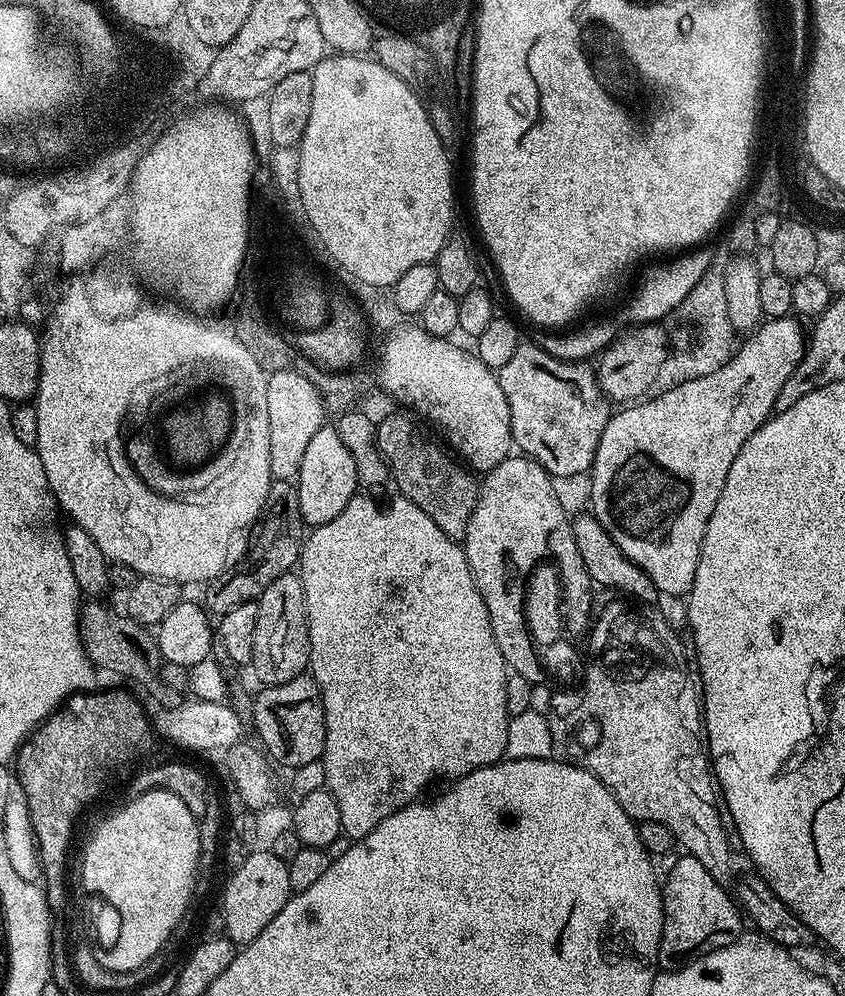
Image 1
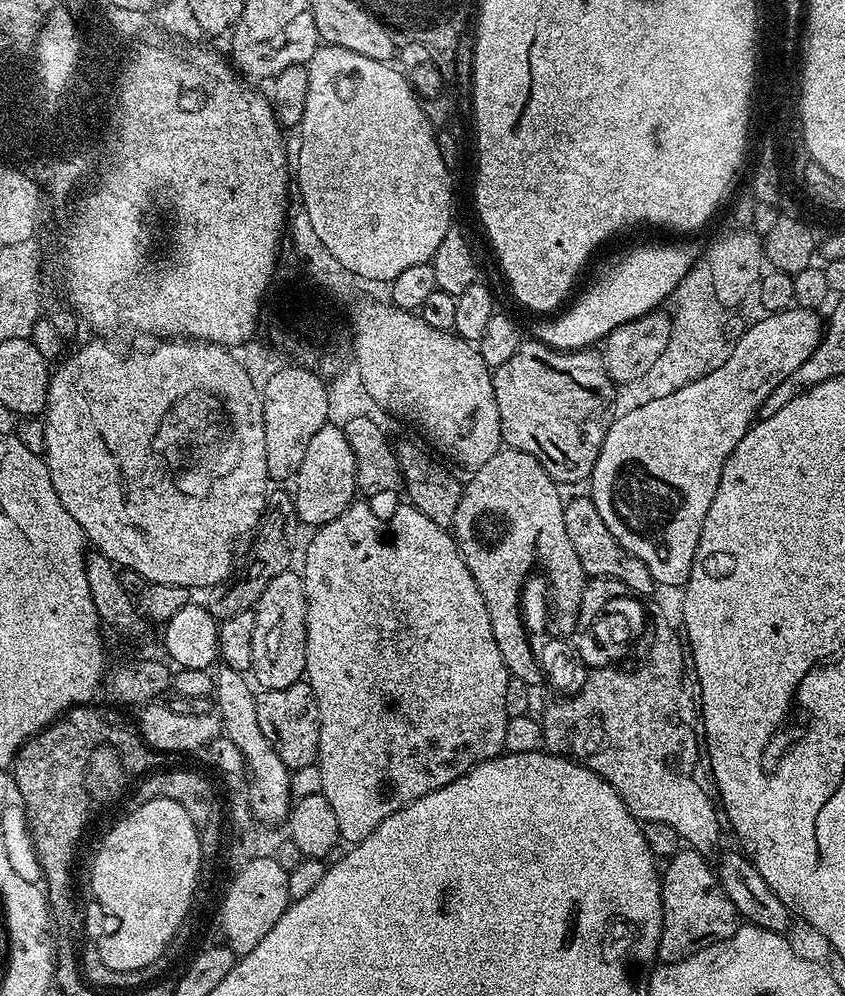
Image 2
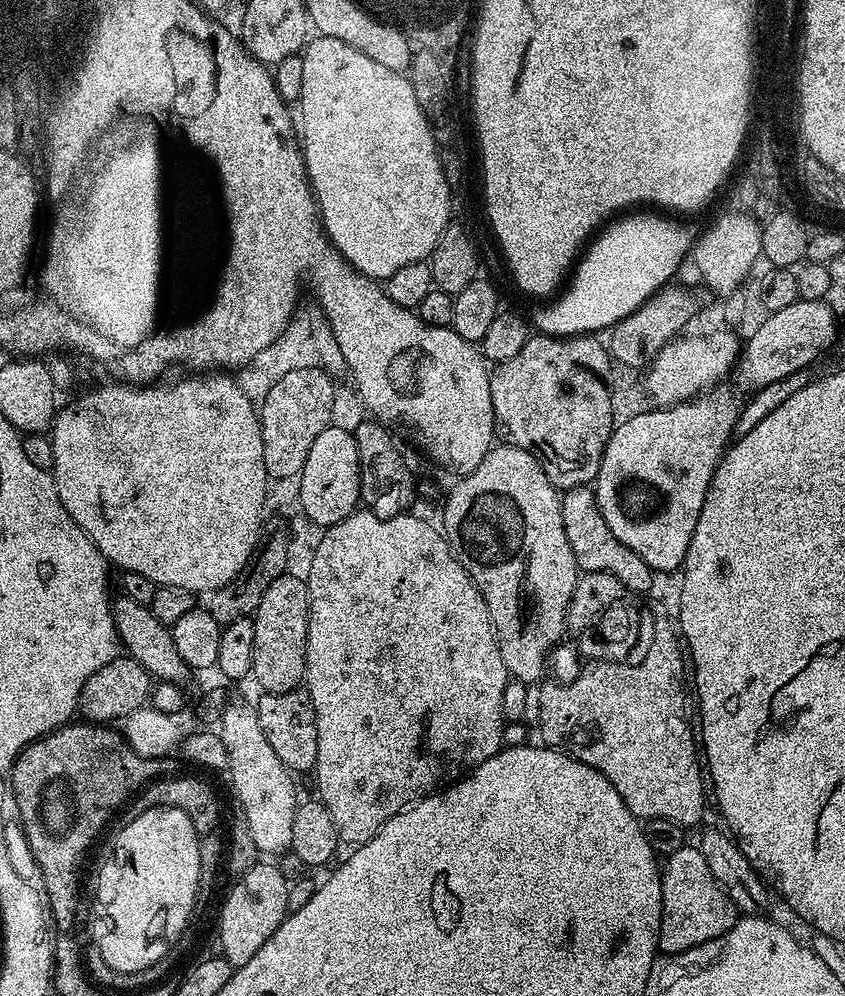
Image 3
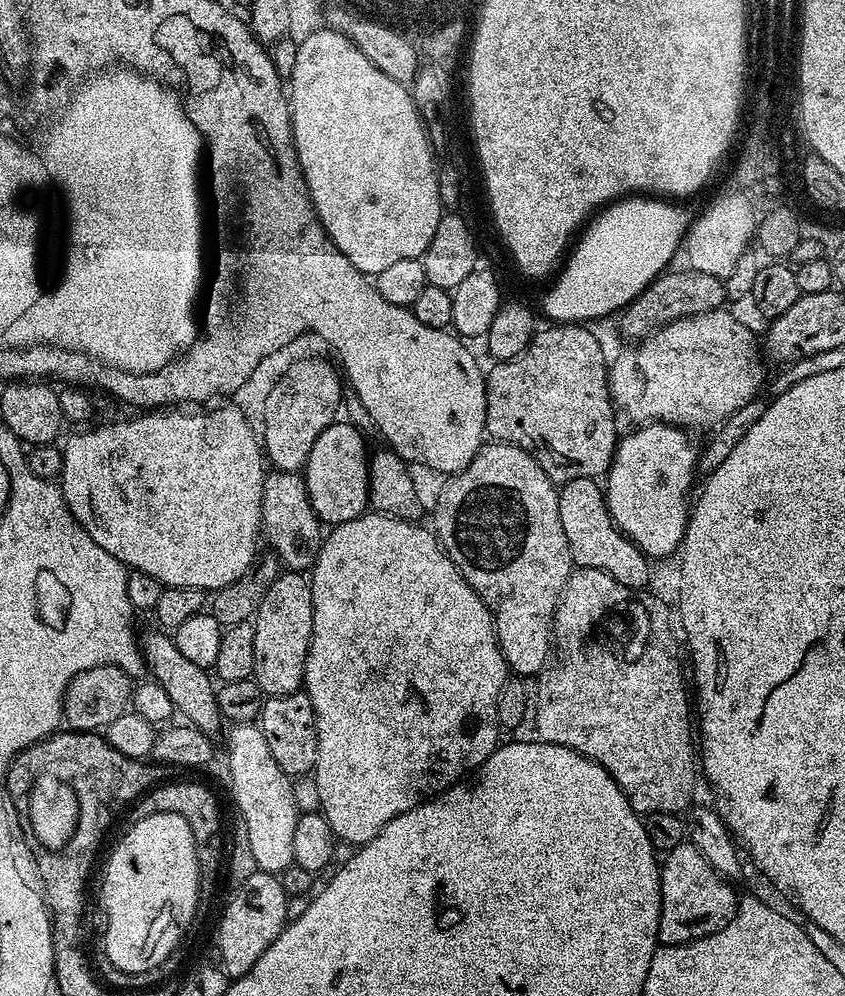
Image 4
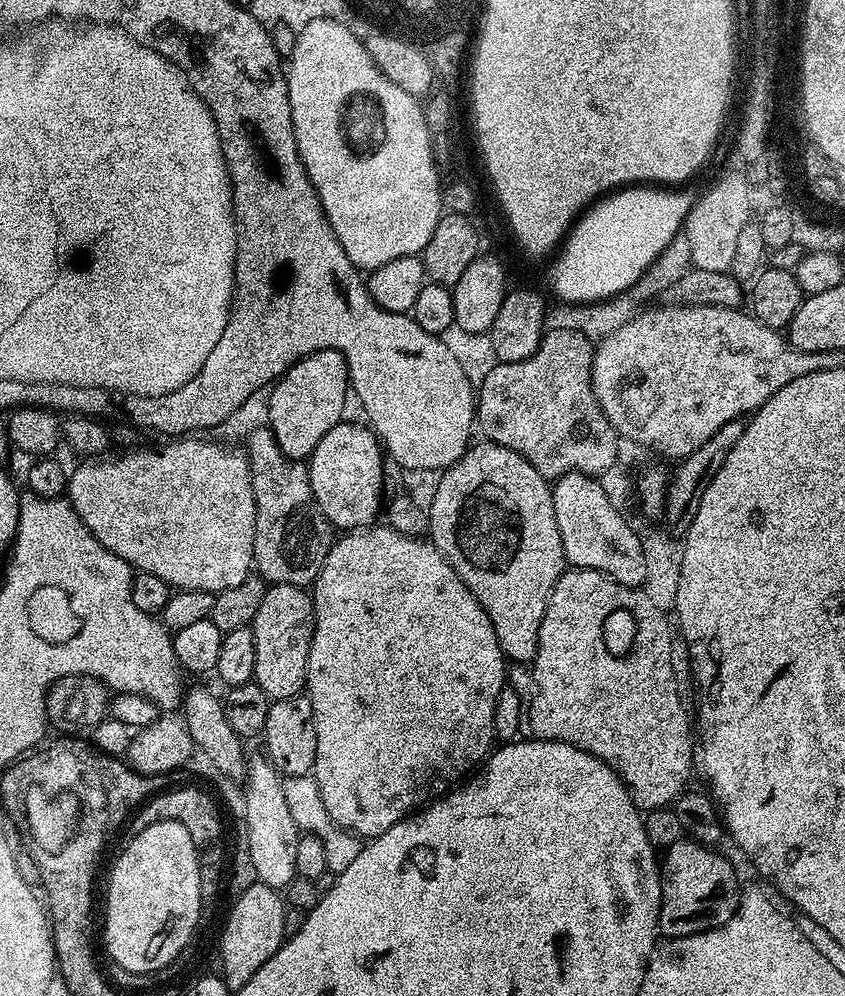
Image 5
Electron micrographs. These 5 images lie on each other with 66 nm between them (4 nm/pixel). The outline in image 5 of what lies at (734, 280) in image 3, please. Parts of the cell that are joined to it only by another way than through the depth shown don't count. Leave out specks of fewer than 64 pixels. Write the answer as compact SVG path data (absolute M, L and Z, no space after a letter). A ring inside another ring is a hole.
M717 179L701 196L695 197L690 214L685 220L692 242L695 267L711 272L729 271L737 249L738 234L750 223L752 192L747 180Z

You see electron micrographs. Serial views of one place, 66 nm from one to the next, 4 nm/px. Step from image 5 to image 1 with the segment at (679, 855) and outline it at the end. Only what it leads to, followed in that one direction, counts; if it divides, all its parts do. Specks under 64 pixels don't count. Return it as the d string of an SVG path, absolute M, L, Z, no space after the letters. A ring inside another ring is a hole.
M687 854L681 857L681 860L673 862L668 877L662 880L664 925L658 964L665 972L686 966L714 950L722 950L722 946L730 946L730 942L737 940L745 931L741 909L729 889L714 882L714 878L710 878L710 870L706 870L698 858Z

